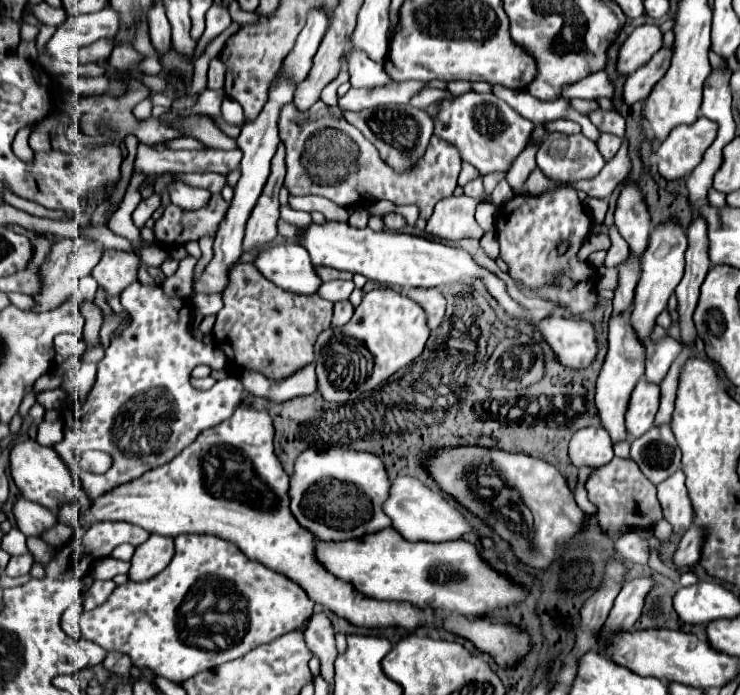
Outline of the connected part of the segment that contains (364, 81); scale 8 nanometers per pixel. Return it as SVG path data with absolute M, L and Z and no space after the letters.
M351 51L347 61L349 61L349 75L351 75L351 85L353 87L373 89L373 87L385 87L385 85L397 83L385 73L383 63L371 61L361 51Z

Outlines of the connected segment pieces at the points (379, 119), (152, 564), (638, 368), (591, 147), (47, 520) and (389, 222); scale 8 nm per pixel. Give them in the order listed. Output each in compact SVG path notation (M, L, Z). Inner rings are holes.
M379 105L363 111L345 111L345 119L361 129L361 133L377 147L381 159L393 169L407 169L409 165L415 165L425 153L429 137L433 135L431 117L411 105Z
M155 533L149 535L149 539L135 549L131 569L127 573L129 581L135 583L149 581L167 567L171 557L173 557L173 537L161 537Z
M631 309L625 313L617 313L617 317L609 319L609 351L605 357L605 363L601 367L599 379L597 379L597 395L595 395L595 405L597 413L601 417L603 427L609 431L613 441L627 439L625 433L625 411L629 403L629 395L637 381L643 377L643 367L645 367L645 343L637 337L633 325L629 323Z
M549 133L537 151L537 167L555 181L583 181L595 177L605 165L595 141L589 141L585 135L565 135L565 133Z
M19 499L13 507L13 513L17 517L19 529L27 537L41 537L45 531L57 525L57 515L53 511L27 499Z
M388 213L384 217L386 229L401 230L407 226L406 220L397 213Z

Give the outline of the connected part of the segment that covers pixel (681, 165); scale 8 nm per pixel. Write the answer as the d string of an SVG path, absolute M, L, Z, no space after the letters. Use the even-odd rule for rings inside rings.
M699 117L693 125L677 125L657 149L661 177L671 181L691 173L713 143L715 133L717 125L705 117Z

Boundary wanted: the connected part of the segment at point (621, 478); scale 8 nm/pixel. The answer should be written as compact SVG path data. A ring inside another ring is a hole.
M613 457L611 463L593 469L585 481L585 489L587 489L589 501L597 507L595 519L601 525L605 535L615 535L623 527L649 529L663 519L661 505L655 497L655 485L649 483L645 475L641 475L639 465L629 457L627 459Z

